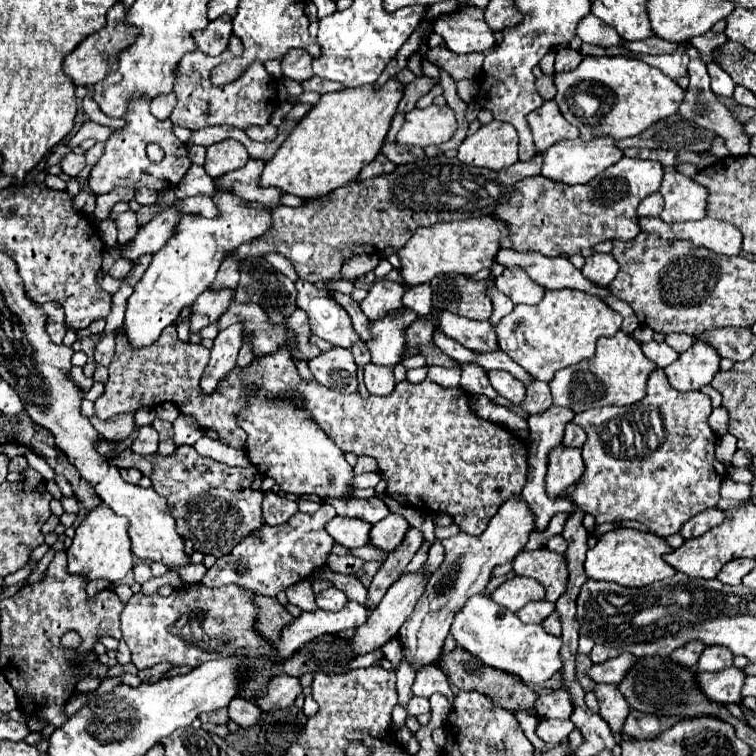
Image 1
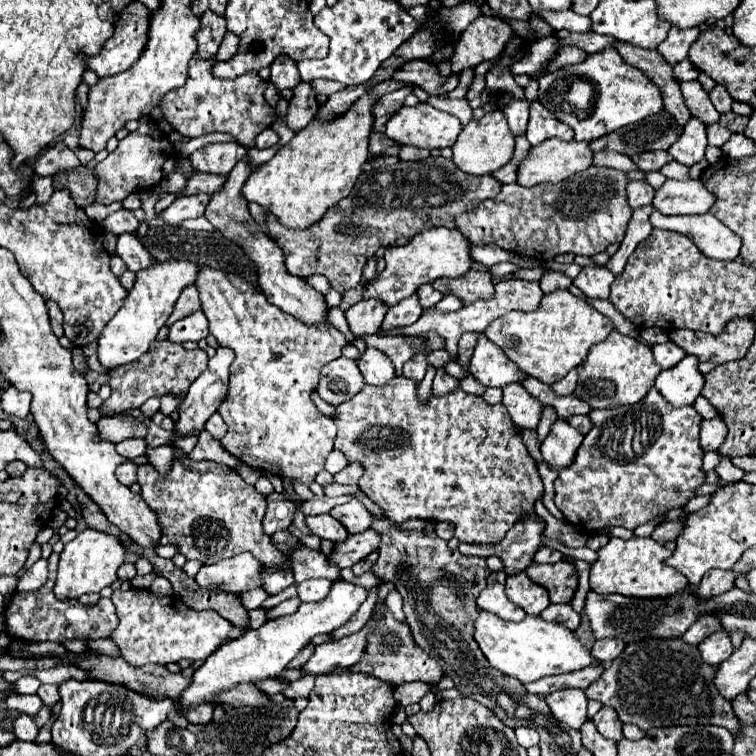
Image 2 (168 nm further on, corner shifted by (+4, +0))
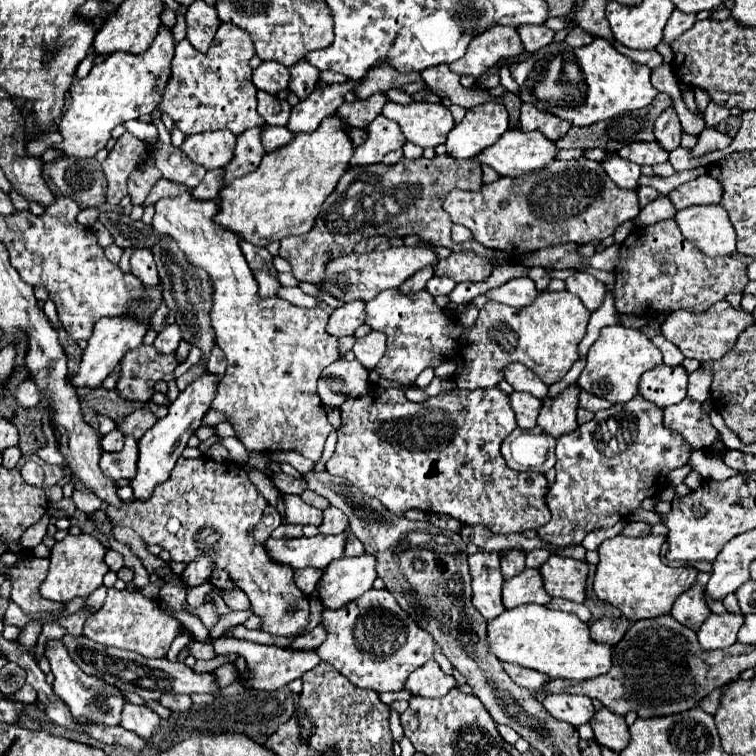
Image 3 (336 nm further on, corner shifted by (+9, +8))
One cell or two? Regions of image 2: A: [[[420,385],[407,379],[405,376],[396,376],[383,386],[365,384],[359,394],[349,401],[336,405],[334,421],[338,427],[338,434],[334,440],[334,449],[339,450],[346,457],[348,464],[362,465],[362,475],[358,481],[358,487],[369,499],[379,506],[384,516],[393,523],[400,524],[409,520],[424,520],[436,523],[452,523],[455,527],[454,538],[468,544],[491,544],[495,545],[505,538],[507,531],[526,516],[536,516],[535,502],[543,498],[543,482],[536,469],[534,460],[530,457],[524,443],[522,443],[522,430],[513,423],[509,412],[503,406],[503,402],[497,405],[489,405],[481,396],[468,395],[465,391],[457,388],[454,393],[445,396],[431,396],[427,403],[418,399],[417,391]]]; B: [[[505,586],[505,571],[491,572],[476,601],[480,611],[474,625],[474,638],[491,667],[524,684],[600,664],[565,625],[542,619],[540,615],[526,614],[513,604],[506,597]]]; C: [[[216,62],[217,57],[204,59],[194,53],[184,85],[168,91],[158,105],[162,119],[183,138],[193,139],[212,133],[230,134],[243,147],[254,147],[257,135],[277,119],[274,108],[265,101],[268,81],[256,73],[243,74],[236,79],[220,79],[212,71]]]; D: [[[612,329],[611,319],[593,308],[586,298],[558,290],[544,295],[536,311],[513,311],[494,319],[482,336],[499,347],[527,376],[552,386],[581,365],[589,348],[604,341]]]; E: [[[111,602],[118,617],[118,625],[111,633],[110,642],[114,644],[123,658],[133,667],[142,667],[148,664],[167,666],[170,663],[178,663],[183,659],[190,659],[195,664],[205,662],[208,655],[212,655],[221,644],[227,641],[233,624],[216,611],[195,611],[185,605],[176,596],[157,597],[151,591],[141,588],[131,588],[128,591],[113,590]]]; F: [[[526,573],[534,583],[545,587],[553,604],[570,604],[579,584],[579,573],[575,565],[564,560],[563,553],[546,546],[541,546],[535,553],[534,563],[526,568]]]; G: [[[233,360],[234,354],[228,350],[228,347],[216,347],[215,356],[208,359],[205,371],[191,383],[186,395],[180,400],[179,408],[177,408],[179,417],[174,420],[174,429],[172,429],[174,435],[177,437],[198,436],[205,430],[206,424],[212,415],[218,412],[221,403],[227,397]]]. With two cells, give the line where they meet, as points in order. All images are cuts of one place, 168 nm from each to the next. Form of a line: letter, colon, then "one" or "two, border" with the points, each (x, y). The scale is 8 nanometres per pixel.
A: one
B: two, border (480, 610), (486, 610), (506, 621), (518, 621), (526, 614)
C: one
D: one
E: one
F: two, border (563, 560), (561, 559), (553, 563), (534, 563)
G: one

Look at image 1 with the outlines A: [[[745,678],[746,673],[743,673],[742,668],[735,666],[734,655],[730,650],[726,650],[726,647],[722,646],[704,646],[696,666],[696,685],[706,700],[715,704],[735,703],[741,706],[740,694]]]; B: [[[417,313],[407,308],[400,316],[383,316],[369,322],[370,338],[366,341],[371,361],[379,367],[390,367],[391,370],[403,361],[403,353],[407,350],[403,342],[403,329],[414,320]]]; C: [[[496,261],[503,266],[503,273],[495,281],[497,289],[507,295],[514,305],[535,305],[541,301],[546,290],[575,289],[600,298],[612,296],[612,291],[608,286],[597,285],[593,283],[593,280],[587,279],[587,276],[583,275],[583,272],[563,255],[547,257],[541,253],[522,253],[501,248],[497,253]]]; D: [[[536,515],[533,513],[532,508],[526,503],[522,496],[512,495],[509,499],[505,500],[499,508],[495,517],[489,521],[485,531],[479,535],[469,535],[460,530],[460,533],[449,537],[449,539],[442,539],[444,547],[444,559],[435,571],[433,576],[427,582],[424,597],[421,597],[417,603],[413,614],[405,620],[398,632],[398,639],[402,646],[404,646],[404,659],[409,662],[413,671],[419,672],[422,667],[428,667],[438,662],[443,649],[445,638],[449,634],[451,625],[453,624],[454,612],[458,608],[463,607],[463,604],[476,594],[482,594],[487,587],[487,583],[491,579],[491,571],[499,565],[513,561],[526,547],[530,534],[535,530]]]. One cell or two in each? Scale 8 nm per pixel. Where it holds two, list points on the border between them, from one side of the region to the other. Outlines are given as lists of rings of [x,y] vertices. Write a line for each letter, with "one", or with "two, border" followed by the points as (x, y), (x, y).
A: two, border (734, 664), (726, 666), (722, 670), (696, 672)
B: one
C: two, border (503, 268), (513, 265), (521, 266), (545, 290)
D: one

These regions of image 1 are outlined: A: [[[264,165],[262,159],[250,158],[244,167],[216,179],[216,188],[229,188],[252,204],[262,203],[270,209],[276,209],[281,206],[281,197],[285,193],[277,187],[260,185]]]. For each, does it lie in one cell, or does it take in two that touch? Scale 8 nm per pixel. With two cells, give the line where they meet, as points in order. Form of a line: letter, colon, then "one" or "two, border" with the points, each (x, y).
A: one

